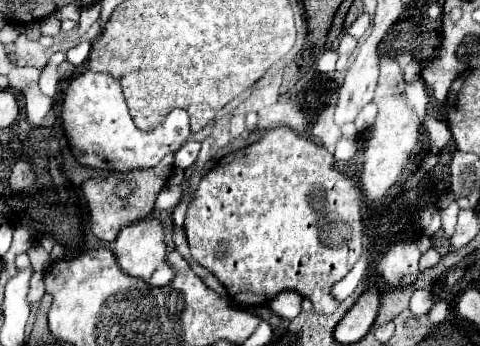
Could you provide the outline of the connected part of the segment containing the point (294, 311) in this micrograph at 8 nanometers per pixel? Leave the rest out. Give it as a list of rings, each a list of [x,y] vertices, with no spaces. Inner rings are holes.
[[[281,292],[279,298],[273,298],[273,300],[269,302],[269,308],[271,308],[275,314],[291,320],[291,318],[295,318],[295,316],[301,312],[301,300],[303,300],[303,298],[297,296],[295,292]]]

